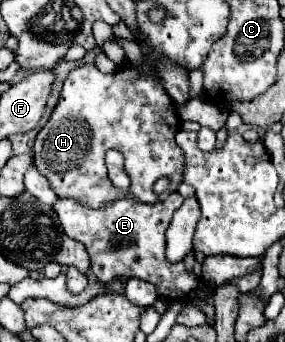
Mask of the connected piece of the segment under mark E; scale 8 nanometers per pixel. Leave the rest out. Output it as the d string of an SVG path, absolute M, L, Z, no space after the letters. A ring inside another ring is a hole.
M171 192L165 200L153 204L137 204L133 200L117 200L107 210L91 210L75 200L59 198L55 212L69 238L81 242L91 258L91 270L103 284L115 282L117 278L141 278L155 284L159 298L169 302L181 302L189 298L197 286L197 276L187 270L183 262L169 262L165 256L165 230L171 222L173 212L183 204L179 192Z

